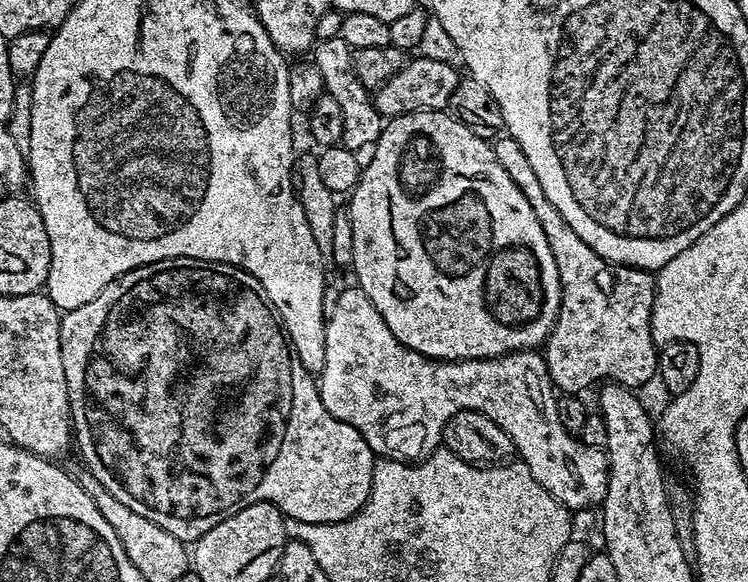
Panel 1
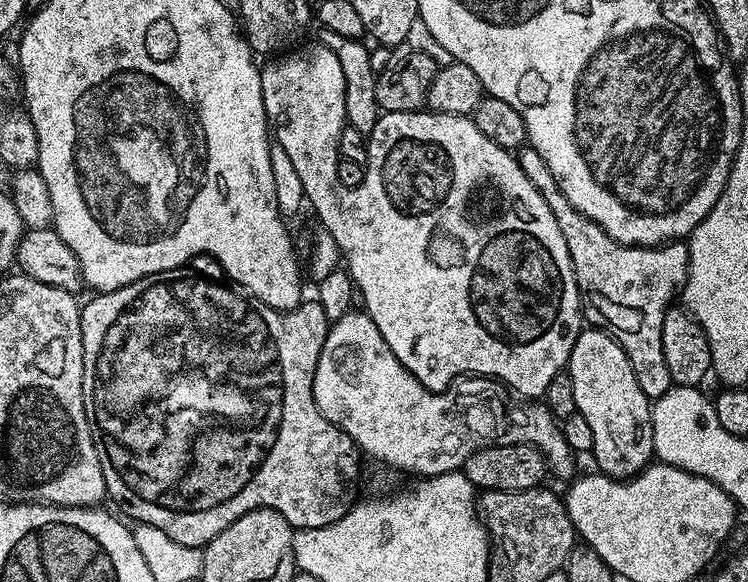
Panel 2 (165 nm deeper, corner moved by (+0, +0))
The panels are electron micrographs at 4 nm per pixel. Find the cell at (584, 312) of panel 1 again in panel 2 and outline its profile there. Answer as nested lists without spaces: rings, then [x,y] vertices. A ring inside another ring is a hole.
[[[525,146],[515,153],[518,166],[522,166],[522,174],[534,182],[534,190],[546,198],[546,206],[554,214],[554,222],[558,222],[558,230],[562,230],[562,238],[566,238],[566,250],[570,250],[574,278],[580,295],[580,310],[583,319],[593,328],[601,328],[609,332],[622,346],[626,358],[630,358],[630,366],[638,378],[638,386],[648,395],[649,401],[662,398],[673,388],[670,370],[666,370],[666,354],[662,354],[662,322],[668,309],[683,289],[684,280],[688,276],[688,245],[684,242],[669,242],[654,248],[632,248],[629,244],[620,244],[602,226],[598,226],[586,214],[574,210],[570,202],[566,202],[566,194],[558,190],[558,182],[554,182],[554,174],[550,174],[550,166],[542,159],[542,154],[531,146]]]

